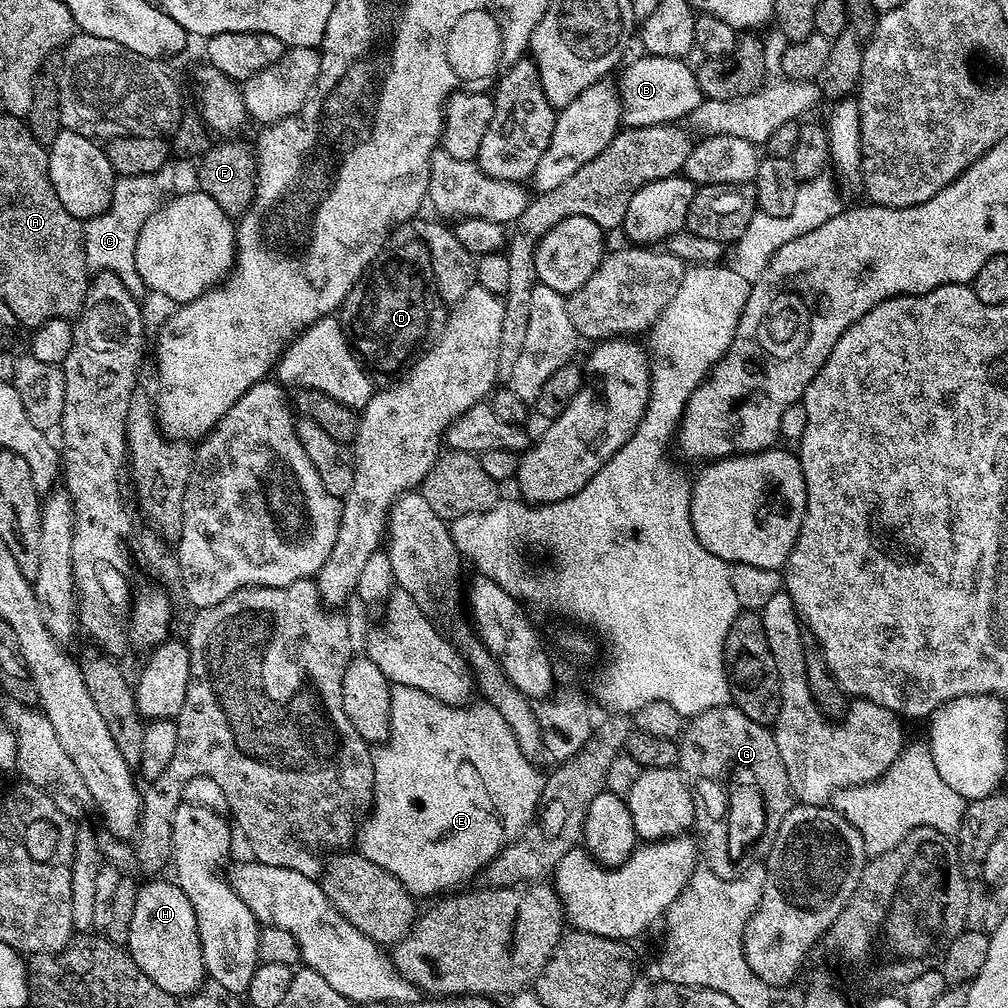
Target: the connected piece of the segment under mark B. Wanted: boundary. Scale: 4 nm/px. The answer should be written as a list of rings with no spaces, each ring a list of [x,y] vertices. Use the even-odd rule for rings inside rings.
[[[640,54],[621,74],[620,80],[618,79],[618,93],[625,129],[680,122],[700,105],[702,97],[693,65],[684,63],[688,62],[683,59]]]

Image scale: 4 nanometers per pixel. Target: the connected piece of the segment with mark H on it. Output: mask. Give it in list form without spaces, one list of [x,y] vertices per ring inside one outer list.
[[[160,878],[139,885],[126,951],[154,986],[182,998],[197,991],[206,980],[198,922],[194,906],[190,906],[190,898],[179,884],[156,879]]]

